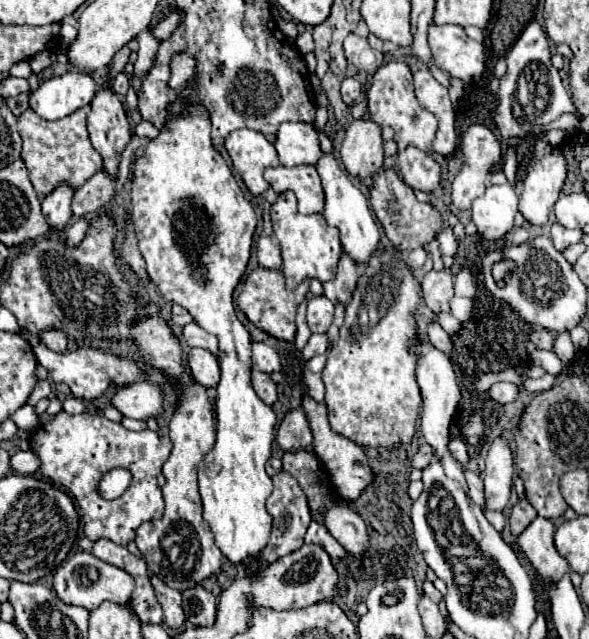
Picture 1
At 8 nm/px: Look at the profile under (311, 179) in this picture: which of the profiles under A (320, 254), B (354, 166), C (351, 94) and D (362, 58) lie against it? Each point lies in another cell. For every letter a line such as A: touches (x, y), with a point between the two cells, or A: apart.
A: touches (297, 203)
B: apart
C: apart
D: apart

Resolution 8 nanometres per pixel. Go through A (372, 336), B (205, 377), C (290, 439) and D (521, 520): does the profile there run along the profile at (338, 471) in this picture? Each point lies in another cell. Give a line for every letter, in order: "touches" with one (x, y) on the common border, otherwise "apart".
A: touches (336, 431)
B: apart
C: touches (310, 429)
D: apart

